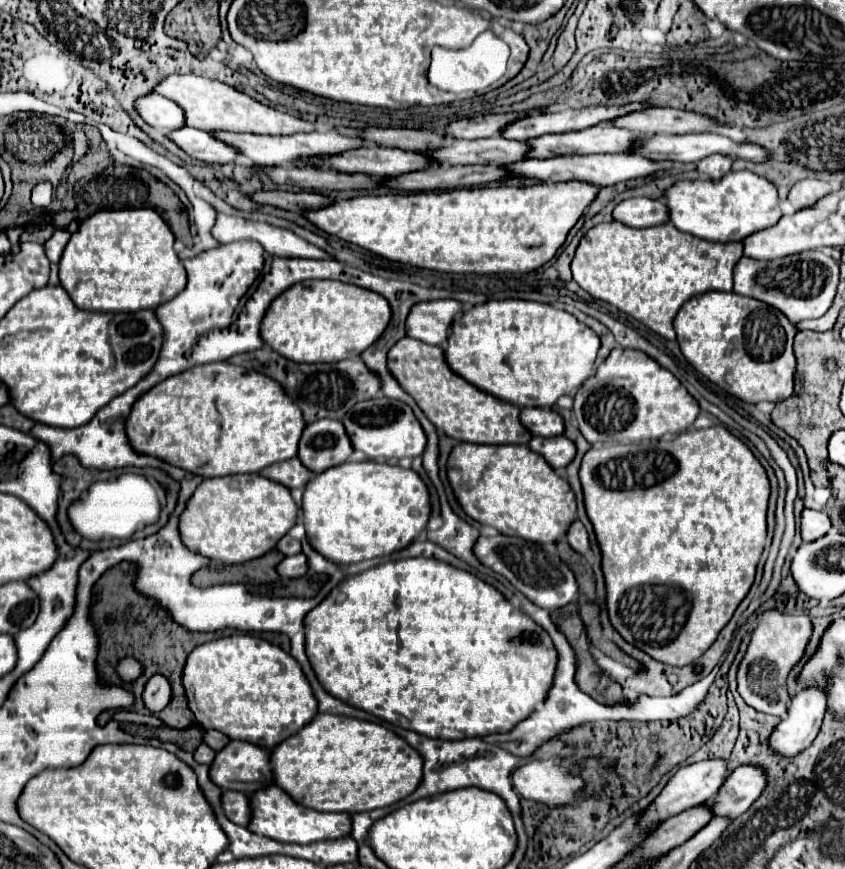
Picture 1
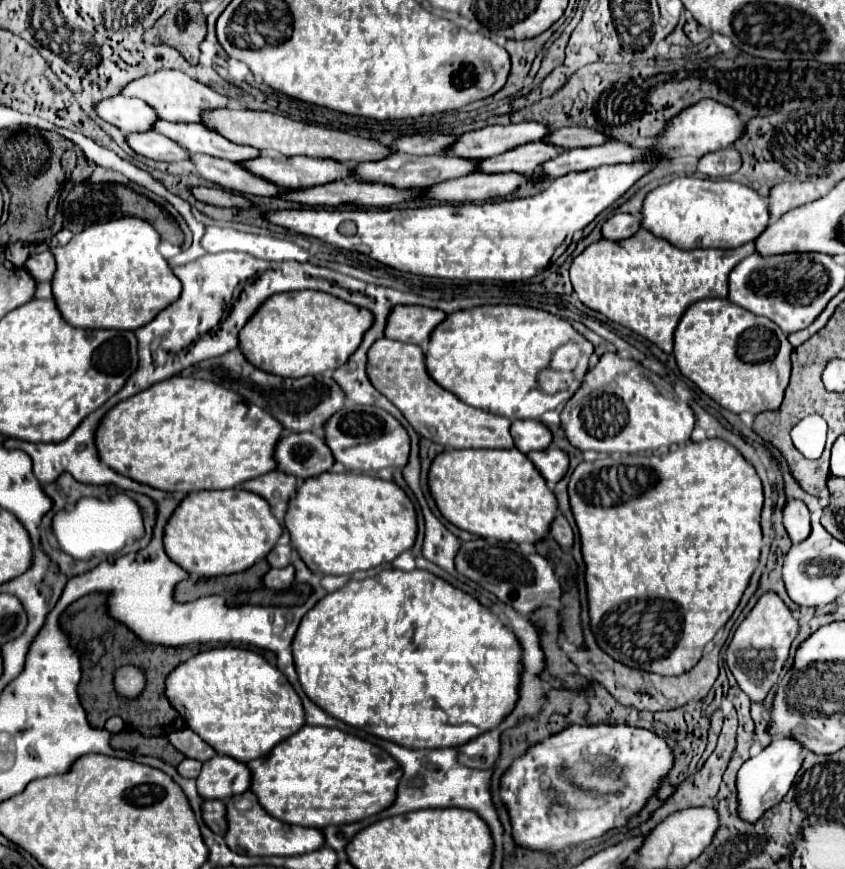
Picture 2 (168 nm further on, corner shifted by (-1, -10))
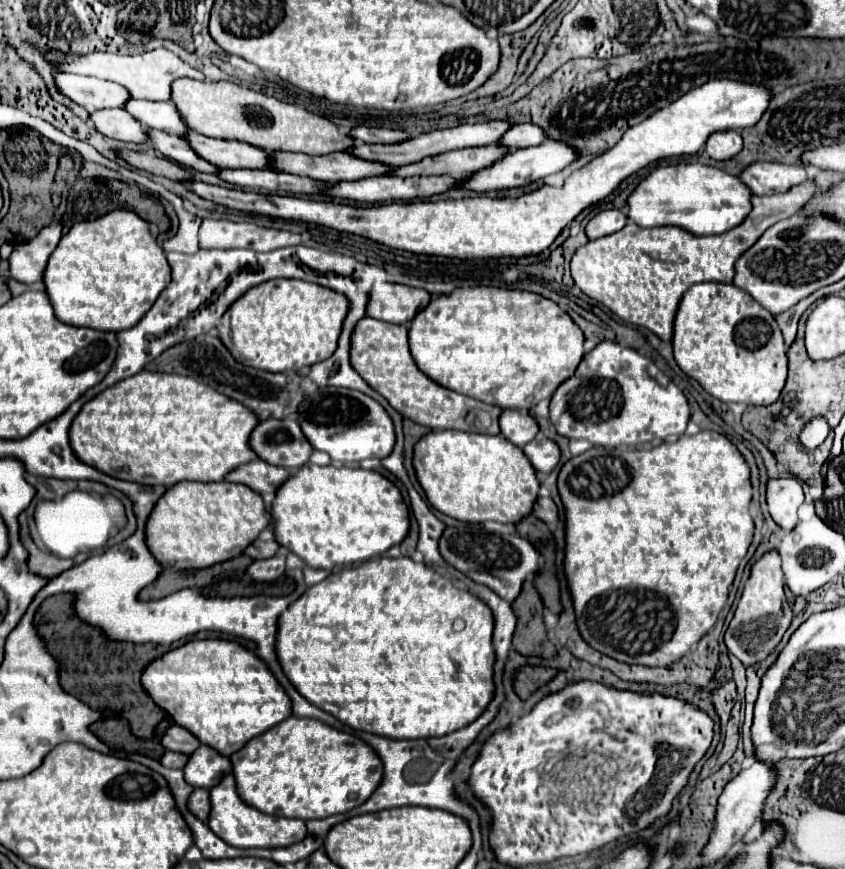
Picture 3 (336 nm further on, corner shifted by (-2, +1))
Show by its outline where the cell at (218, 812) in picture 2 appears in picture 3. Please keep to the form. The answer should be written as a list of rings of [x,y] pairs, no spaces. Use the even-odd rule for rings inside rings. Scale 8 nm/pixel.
[[[194,788],[194,792],[188,798],[188,810],[192,810],[192,814],[196,814],[196,818],[206,822],[208,814],[210,814],[210,794],[208,794],[208,790]]]

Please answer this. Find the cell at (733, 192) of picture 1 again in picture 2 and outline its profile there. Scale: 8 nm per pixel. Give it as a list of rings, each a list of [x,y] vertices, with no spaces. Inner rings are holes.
[[[683,177],[653,189],[643,203],[643,227],[681,249],[715,247],[731,249],[757,239],[769,225],[767,201],[733,181],[709,181]]]

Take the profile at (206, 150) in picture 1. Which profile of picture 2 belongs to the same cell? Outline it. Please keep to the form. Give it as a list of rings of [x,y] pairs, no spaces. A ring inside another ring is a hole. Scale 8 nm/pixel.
[[[133,133],[127,135],[127,141],[131,145],[131,149],[143,157],[155,159],[155,161],[189,161],[191,153],[187,153],[187,149],[183,149],[181,145],[175,145],[175,141],[171,141],[169,137],[163,137],[161,133]]]

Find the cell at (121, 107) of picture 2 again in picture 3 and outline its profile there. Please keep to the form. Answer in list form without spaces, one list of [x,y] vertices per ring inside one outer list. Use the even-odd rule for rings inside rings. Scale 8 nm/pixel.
[[[56,72],[54,84],[62,96],[84,106],[88,112],[94,112],[100,108],[118,108],[130,98],[124,86],[108,80],[92,78],[92,76]]]

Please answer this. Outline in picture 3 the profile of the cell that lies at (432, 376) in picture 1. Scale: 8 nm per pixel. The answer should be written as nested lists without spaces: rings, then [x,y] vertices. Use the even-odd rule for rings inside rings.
[[[366,316],[364,320],[360,320],[354,326],[352,338],[350,338],[350,362],[352,368],[372,386],[372,390],[376,390],[378,394],[382,394],[390,406],[394,406],[402,416],[430,428],[430,430],[446,430],[446,428],[454,428],[454,430],[464,430],[464,432],[478,432],[478,434],[500,434],[498,428],[498,416],[500,416],[500,408],[492,406],[492,404],[484,404],[480,400],[472,400],[464,394],[458,394],[454,390],[448,390],[436,382],[432,382],[428,376],[424,376],[412,356],[410,356],[410,348],[408,348],[408,326],[406,324],[388,324],[388,322],[380,322],[374,320],[370,316]]]

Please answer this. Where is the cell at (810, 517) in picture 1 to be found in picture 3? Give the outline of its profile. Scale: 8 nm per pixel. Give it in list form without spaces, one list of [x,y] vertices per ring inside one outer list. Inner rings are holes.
[[[770,478],[766,484],[766,504],[772,520],[786,532],[796,526],[798,508],[804,502],[802,486],[796,478]]]

